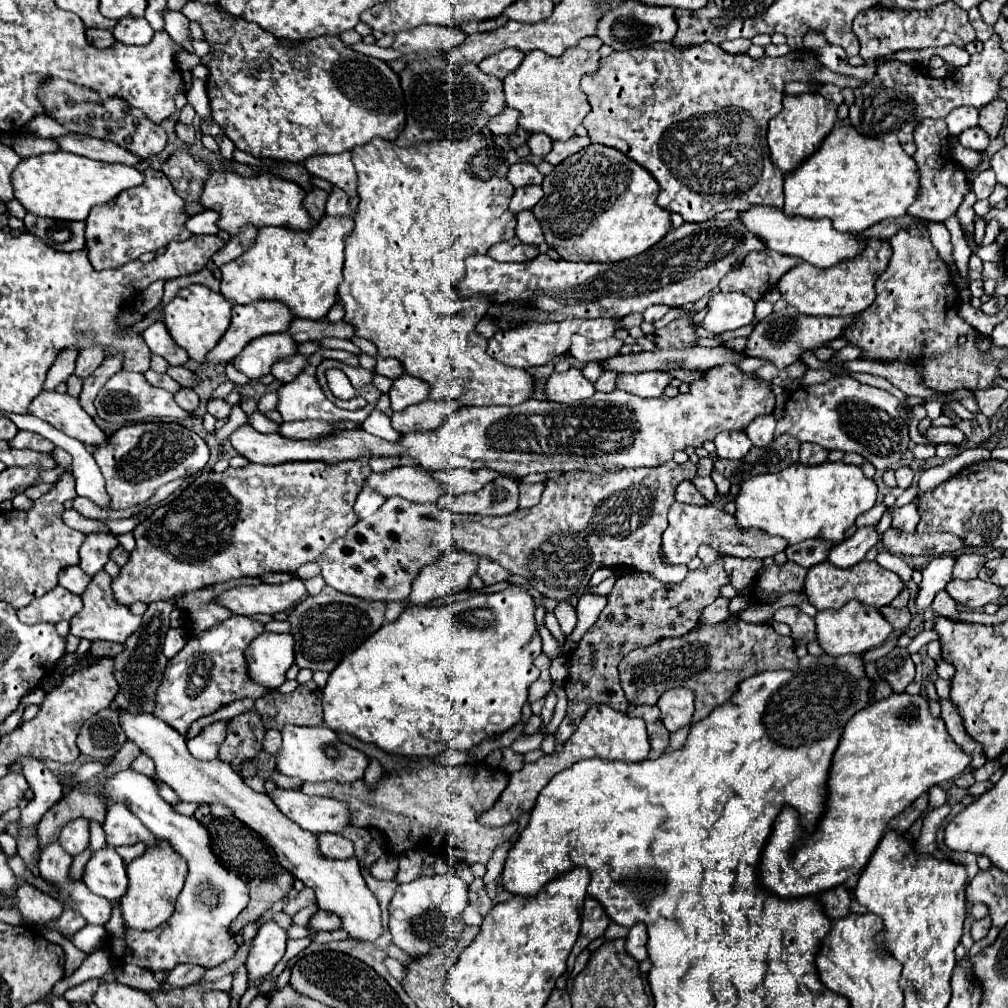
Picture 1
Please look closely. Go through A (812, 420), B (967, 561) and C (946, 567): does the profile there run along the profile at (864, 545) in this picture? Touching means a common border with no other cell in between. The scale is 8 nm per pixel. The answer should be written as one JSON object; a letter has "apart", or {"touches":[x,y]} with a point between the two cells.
{"A":"apart","B":"apart","C":"apart"}

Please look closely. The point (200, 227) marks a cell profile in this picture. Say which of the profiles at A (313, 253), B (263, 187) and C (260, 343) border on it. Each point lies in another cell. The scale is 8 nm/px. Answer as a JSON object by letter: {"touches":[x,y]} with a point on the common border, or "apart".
{"A":"apart","B":{"touches":[218,216]},"C":"apart"}

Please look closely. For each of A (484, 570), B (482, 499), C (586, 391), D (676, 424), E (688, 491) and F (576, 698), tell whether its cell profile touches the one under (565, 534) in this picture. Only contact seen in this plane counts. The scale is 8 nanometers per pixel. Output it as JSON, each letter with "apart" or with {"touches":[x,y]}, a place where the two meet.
{"A":{"touches":[496,562]},"B":{"touches":[484,515]},"C":"apart","D":{"touches":[617,469]},"E":{"touches":[678,485]},"F":{"touches":[658,578]}}

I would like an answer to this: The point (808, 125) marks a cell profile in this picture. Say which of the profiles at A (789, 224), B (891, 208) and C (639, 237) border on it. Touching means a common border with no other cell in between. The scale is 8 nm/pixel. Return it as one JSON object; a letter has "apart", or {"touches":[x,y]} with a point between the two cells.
{"A":"apart","B":{"touches":[811,154]},"C":"apart"}

